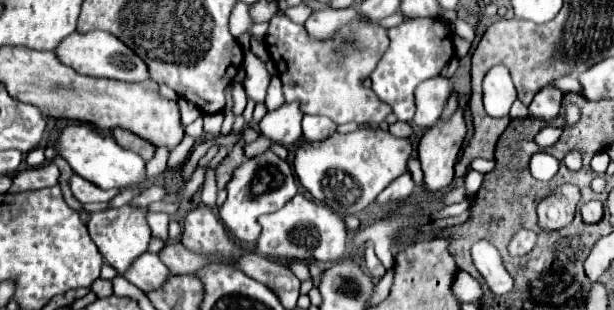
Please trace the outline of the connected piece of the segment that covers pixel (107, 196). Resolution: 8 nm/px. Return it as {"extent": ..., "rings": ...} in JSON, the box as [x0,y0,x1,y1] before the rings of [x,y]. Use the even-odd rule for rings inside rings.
{"extent":[69,174,117,204],"rings":[[[73,174],[73,176],[69,178],[69,186],[71,186],[73,196],[75,196],[81,204],[85,204],[85,202],[109,202],[109,200],[117,194],[117,190],[101,190],[99,186],[87,182],[85,178],[81,178],[81,176],[77,176],[77,174]]]}

